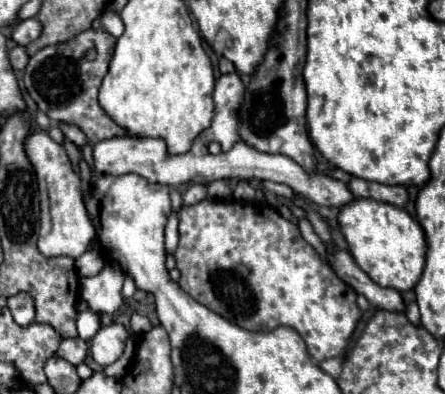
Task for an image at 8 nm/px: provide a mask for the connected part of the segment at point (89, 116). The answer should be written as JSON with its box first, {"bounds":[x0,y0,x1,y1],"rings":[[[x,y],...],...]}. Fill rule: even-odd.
{"bounds":[25,31,125,143],"rings":[[[85,31],[79,37],[73,37],[71,41],[45,47],[37,55],[29,59],[29,65],[25,69],[25,87],[31,99],[35,99],[37,107],[49,115],[51,121],[65,121],[77,125],[91,143],[111,139],[117,135],[125,135],[125,131],[111,121],[111,117],[101,109],[97,101],[97,91],[101,87],[101,81],[107,73],[113,49],[115,49],[115,37],[99,31]],[[87,49],[95,49],[97,55],[91,61],[83,59],[83,53]]]}

